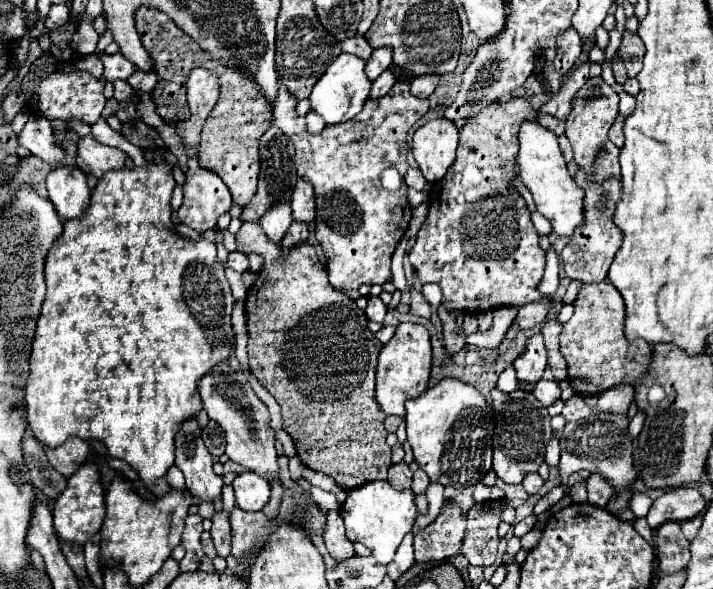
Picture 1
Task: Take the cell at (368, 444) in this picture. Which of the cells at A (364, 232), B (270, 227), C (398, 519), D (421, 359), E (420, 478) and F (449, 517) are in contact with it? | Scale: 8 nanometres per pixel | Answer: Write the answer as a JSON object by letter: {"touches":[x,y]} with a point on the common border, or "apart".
{"A":{"touches":[330,282]},"B":{"touches":[266,235]},"C":{"touches":[366,483]},"D":{"touches":[375,383]},"E":"apart","F":"apart"}

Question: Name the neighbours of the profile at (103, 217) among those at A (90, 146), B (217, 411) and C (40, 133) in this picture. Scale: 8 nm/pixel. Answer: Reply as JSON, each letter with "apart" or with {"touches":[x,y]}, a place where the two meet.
{"A":{"touches":[110,170]},"B":{"touches":[199,381]},"C":"apart"}

